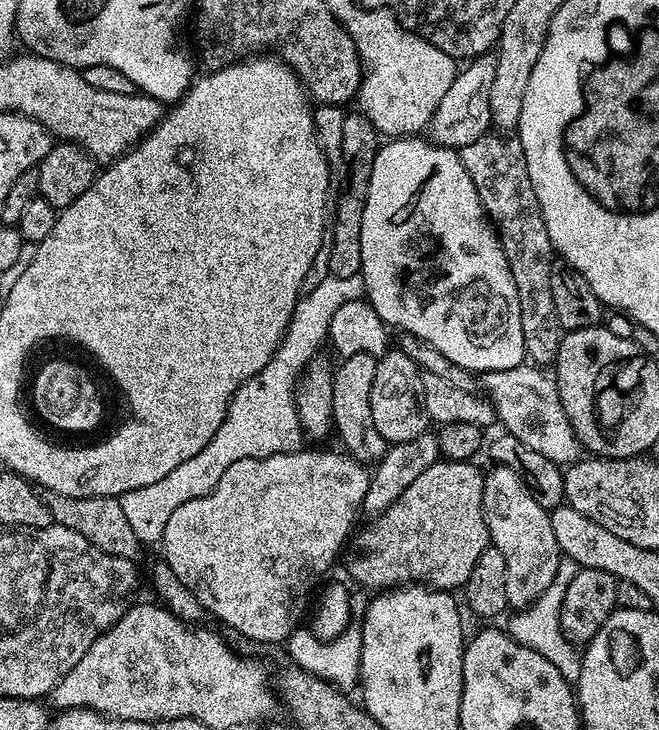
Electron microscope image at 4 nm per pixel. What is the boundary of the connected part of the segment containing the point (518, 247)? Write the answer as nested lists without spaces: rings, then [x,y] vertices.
[[[489,134],[478,138],[478,142],[470,142],[465,148],[459,149],[460,161],[462,166],[466,166],[466,174],[470,174],[470,182],[474,182],[474,186],[478,190],[478,198],[482,202],[489,221],[494,222],[500,238],[500,245],[508,259],[510,274],[514,278],[514,286],[518,290],[518,302],[522,314],[522,338],[527,359],[537,365],[548,366],[556,359],[556,351],[562,335],[558,314],[554,314],[554,298],[550,294],[550,270],[554,263],[554,249],[550,242],[550,234],[546,234],[546,222],[542,218],[542,210],[538,206],[538,198],[534,194],[534,186],[530,182],[526,154],[522,150],[519,139],[507,140],[504,137],[507,135],[496,135],[500,136]]]

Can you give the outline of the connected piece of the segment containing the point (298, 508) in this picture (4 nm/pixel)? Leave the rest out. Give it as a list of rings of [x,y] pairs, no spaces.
[[[304,451],[234,462],[234,466],[222,474],[213,492],[186,502],[186,506],[178,506],[170,522],[166,522],[162,541],[162,560],[166,567],[178,574],[178,582],[198,598],[205,613],[212,615],[213,612],[226,627],[260,644],[287,641],[305,619],[312,587],[335,562],[344,539],[346,544],[353,531],[352,523],[356,515],[361,515],[366,498],[370,472],[356,457],[343,451]]]

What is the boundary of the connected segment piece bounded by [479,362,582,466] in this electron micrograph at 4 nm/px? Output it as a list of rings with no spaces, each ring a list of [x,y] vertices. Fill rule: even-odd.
[[[525,362],[510,370],[483,373],[479,377],[479,387],[491,401],[499,427],[504,427],[501,429],[507,435],[518,438],[522,446],[550,458],[555,464],[567,466],[581,459],[580,440],[574,434],[566,412],[562,410],[555,379],[544,372],[547,371]]]

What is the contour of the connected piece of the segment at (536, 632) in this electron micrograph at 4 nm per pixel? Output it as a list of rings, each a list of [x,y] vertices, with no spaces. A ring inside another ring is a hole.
[[[561,559],[558,572],[554,574],[554,582],[546,586],[546,590],[528,608],[522,608],[511,613],[506,631],[512,639],[522,646],[534,650],[534,654],[542,654],[546,662],[558,666],[558,674],[570,682],[575,682],[580,676],[580,657],[577,645],[564,639],[562,626],[560,625],[560,611],[562,610],[562,598],[566,598],[566,586],[574,579],[578,566],[573,560]]]

